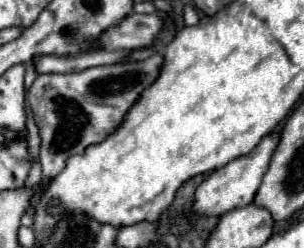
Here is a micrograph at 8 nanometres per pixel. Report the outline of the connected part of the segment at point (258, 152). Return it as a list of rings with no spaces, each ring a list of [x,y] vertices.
[[[269,133],[265,139],[261,139],[261,143],[249,155],[241,155],[241,157],[229,161],[225,167],[213,171],[197,187],[193,211],[203,213],[203,215],[223,215],[223,213],[231,211],[233,207],[245,207],[245,203],[251,203],[255,199],[255,193],[261,185],[261,179],[263,179],[267,167],[269,167],[269,161],[271,161],[271,155],[273,155],[277,143],[279,143],[279,133]]]

